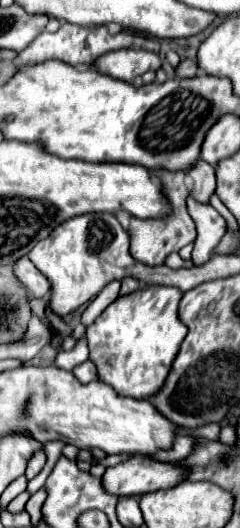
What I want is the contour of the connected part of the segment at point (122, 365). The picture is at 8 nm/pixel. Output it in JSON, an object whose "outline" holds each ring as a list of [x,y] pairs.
{"outline":[[[146,285],[118,297],[86,331],[90,359],[98,367],[100,381],[112,385],[124,397],[152,397],[164,385],[170,365],[184,341],[188,327],[178,317],[182,291],[166,285]]]}

